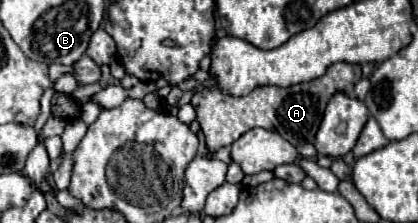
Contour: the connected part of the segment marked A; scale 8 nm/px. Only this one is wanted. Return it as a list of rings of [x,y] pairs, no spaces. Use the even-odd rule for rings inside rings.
[[[333,63],[327,73],[319,79],[297,83],[293,87],[257,87],[249,95],[235,97],[221,89],[203,89],[193,95],[191,105],[197,111],[197,121],[201,123],[201,131],[205,135],[205,145],[211,151],[219,147],[233,145],[245,131],[253,127],[263,127],[271,131],[281,131],[283,139],[301,147],[305,143],[313,143],[317,129],[323,119],[323,111],[329,99],[335,93],[353,95],[355,83],[361,79],[361,67],[357,63]]]

